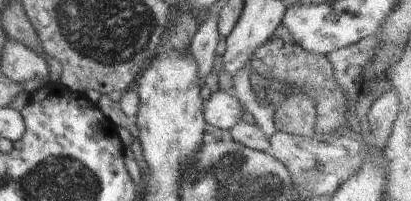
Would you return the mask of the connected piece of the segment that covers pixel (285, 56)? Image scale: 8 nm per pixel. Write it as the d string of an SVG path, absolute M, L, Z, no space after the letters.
M275 36L269 37L261 47L257 47L249 59L251 70L261 77L268 76L269 79L290 80L301 91L309 93L316 102L317 123L315 124L316 133L333 133L339 127L349 126L349 97L341 89L334 76L333 67L327 59L327 54L318 52L308 52L301 49L297 44L283 43Z

